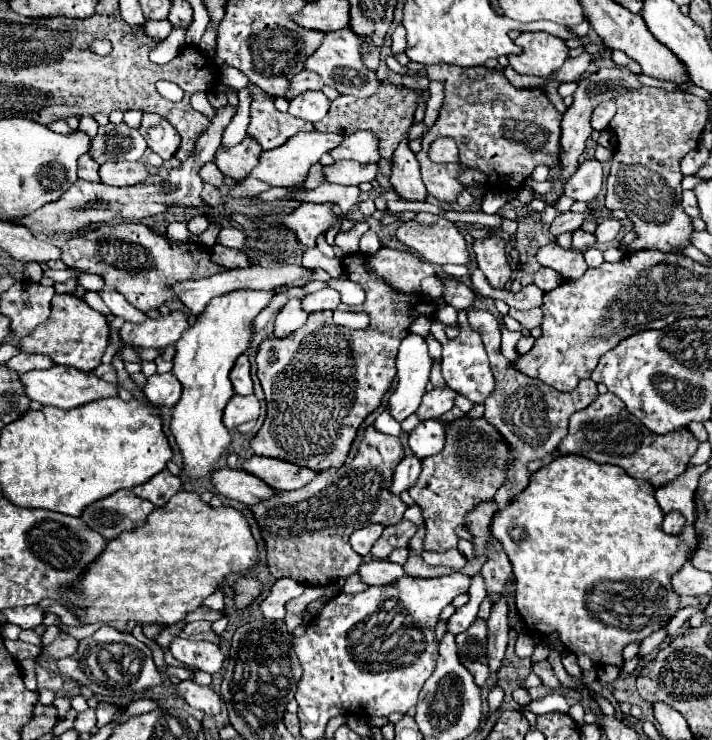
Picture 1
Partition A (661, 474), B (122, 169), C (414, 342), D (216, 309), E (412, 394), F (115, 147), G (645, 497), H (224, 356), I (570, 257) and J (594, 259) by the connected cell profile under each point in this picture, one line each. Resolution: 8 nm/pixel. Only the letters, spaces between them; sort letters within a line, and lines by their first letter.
A
B
C E
D H
F
G
I
J

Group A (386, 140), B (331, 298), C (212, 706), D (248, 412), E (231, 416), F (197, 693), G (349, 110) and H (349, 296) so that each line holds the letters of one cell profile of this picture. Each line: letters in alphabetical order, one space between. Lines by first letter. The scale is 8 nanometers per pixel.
A G
B
C F
D E
H

